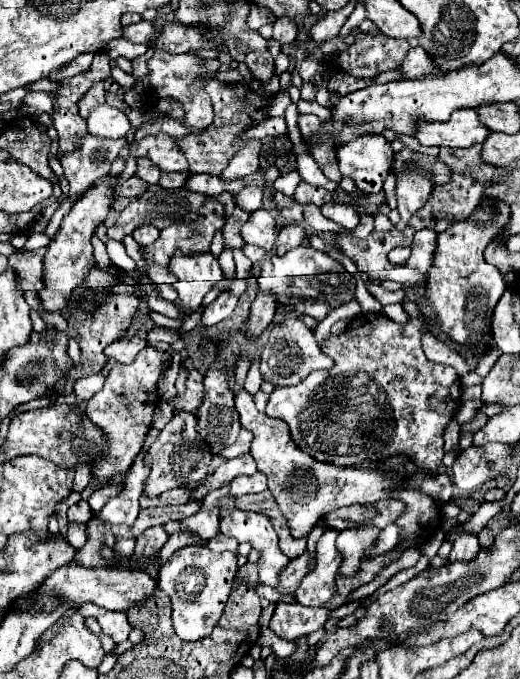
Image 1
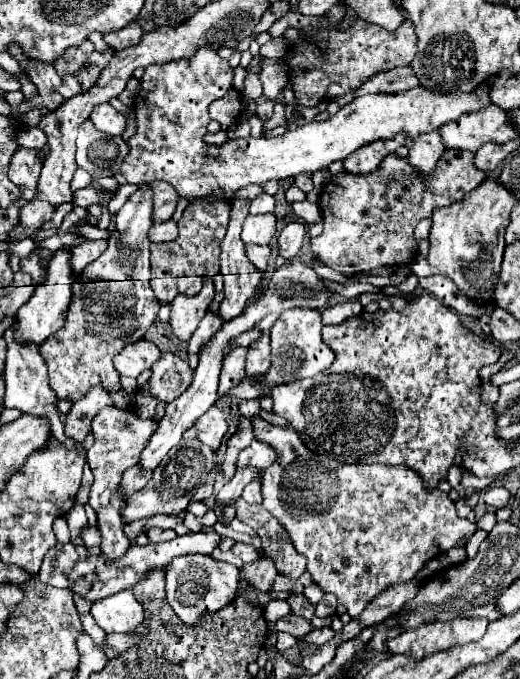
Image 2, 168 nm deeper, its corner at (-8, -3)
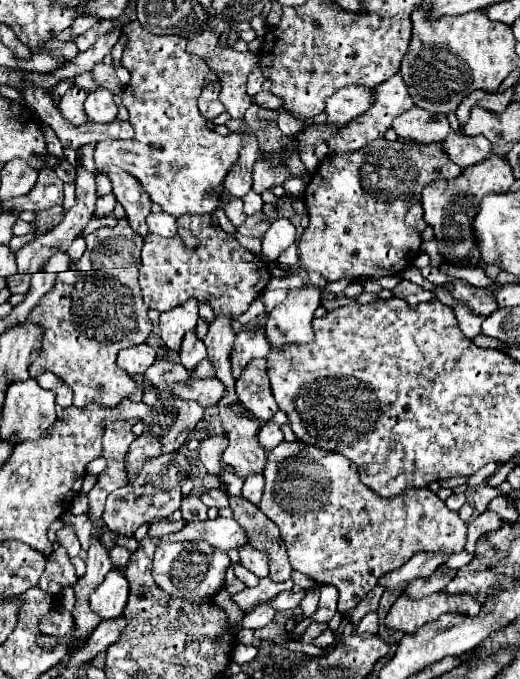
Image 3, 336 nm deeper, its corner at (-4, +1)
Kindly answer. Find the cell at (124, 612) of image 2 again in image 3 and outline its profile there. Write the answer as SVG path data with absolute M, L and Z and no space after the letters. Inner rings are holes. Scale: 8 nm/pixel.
M110 570L104 582L90 594L90 608L102 620L120 618L126 602L128 602L128 582L120 570Z

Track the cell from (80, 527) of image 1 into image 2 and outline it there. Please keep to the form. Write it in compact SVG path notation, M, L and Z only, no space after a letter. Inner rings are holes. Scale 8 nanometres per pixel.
M86 526L82 532L80 532L84 544L90 548L90 546L98 546L100 544L100 532L96 526Z

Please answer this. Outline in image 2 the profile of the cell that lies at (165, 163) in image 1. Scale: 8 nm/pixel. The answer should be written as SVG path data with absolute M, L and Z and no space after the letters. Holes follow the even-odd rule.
M202 46L194 52L190 58L172 60L166 64L154 64L144 70L144 76L140 78L140 90L134 100L134 112L136 112L136 134L126 140L130 146L130 152L124 156L124 162L120 170L114 174L114 180L122 184L132 182L146 182L146 180L164 180L168 182L180 198L186 198L188 202L196 200L228 200L228 194L238 192L240 188L248 184L264 184L268 180L284 180L294 178L302 172L316 172L320 168L328 168L336 160L348 158L354 150L360 146L380 140L380 138L392 138L396 132L406 132L410 138L416 138L422 132L430 132L434 128L444 126L450 120L460 118L464 112L474 112L490 104L488 100L488 88L486 84L478 86L478 90L470 94L434 94L430 90L412 88L400 94L366 94L360 98L354 98L350 104L346 104L336 116L324 120L324 122L310 122L304 126L298 126L296 130L290 130L282 136L272 138L238 138L238 140L226 140L222 146L208 146L204 142L207 126L211 119L208 112L210 102L224 96L232 88L234 70L230 68L228 60L220 58L216 50Z

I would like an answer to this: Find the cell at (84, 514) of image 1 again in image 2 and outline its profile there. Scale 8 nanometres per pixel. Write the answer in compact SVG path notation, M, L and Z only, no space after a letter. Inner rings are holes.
M76 504L76 506L66 514L66 520L68 520L68 528L70 528L70 542L72 542L74 546L80 546L80 544L82 544L80 530L88 524L84 506L82 506L82 504Z

